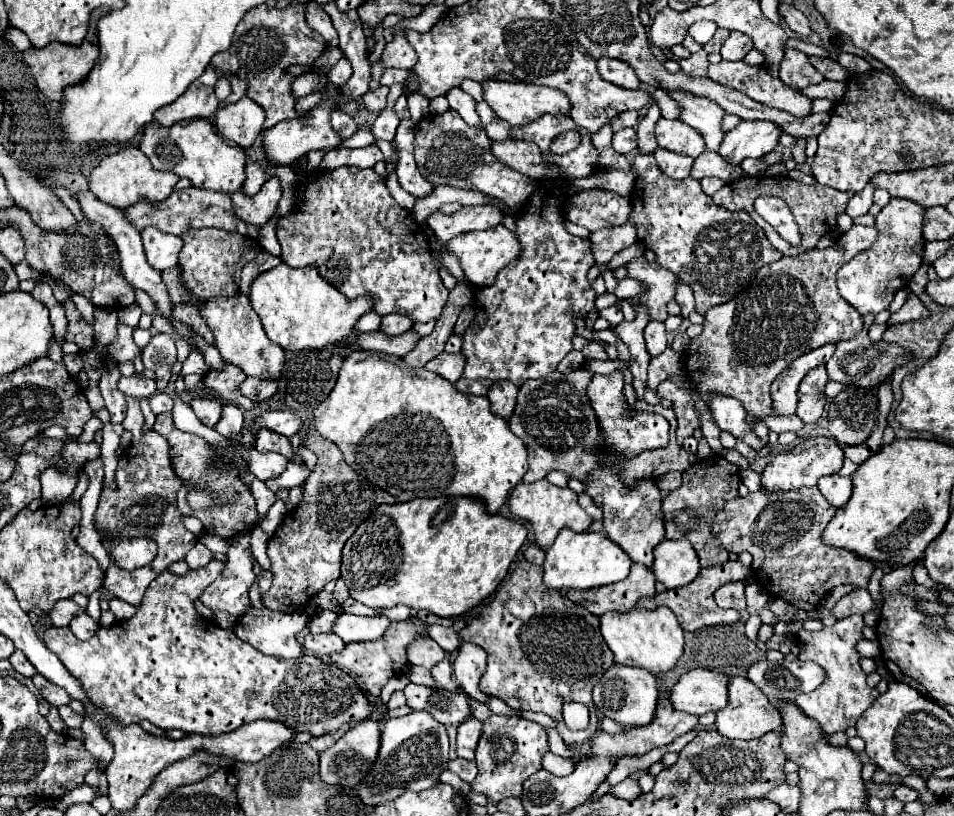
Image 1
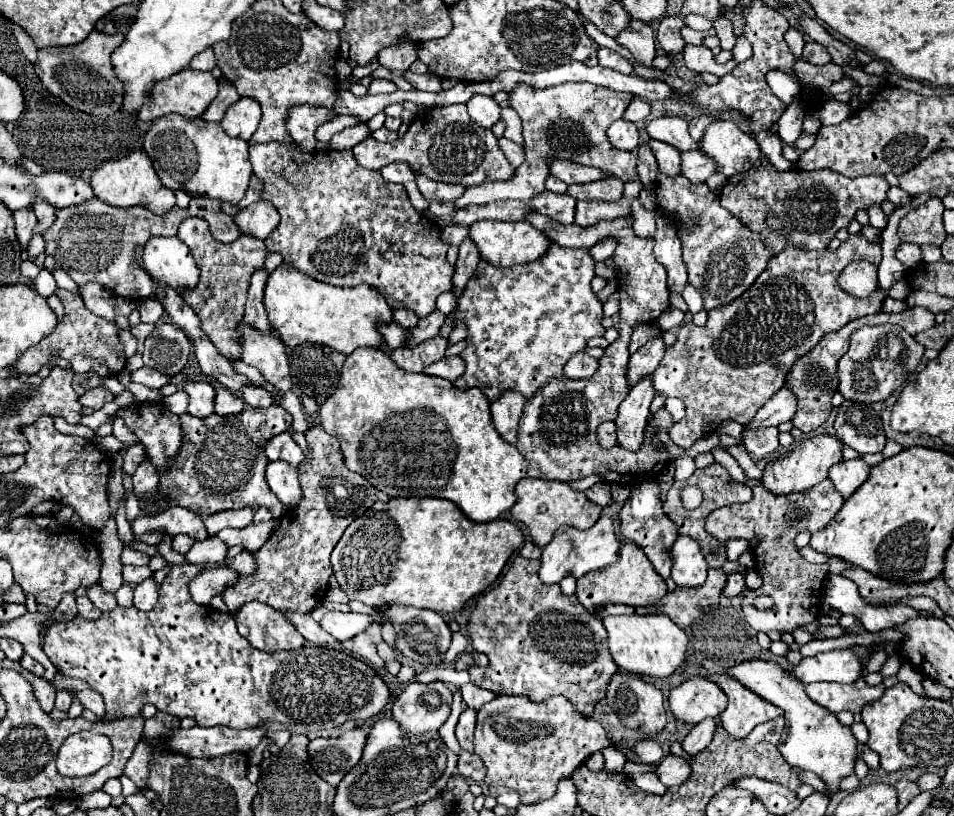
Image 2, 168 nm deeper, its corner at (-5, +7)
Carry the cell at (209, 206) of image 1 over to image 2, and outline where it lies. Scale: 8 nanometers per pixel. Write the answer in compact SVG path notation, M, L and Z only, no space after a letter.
M193 195L187 209L175 205L171 211L163 215L155 215L141 205L123 209L123 207L105 205L99 199L91 199L81 205L65 207L57 211L57 221L43 235L45 253L53 255L57 267L65 269L77 285L99 283L109 291L113 291L115 295L127 297L131 301L143 301L151 297L151 279L143 269L139 269L139 265L135 265L133 251L137 245L145 245L149 237L177 235L177 227L185 217L207 219L213 237L217 237L217 241L223 243L231 243L241 235L233 217L221 211L221 201L203 195Z

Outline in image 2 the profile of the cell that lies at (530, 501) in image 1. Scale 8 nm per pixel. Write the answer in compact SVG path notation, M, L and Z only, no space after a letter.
M525 477L517 483L515 495L517 495L517 503L513 505L511 515L515 521L529 527L529 533L539 547L545 547L553 539L553 533L561 525L587 529L599 519L599 513L601 513L601 507L597 503L589 501L583 491L575 491L563 481L547 481L547 479Z

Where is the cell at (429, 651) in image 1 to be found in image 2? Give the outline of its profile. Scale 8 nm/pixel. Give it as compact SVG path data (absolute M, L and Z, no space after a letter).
M389 605L385 613L397 631L397 651L399 653L423 665L439 665L445 659L447 647L451 643L451 629L447 627L445 619L439 613L431 609L415 609L415 607L405 607L405 605Z

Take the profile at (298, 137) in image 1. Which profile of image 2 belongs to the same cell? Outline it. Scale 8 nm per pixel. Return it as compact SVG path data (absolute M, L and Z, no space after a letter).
M353 125L343 129L341 133L333 135L333 139L329 141L329 149L351 149L353 145L357 145L359 141L369 137L369 129L367 125Z

